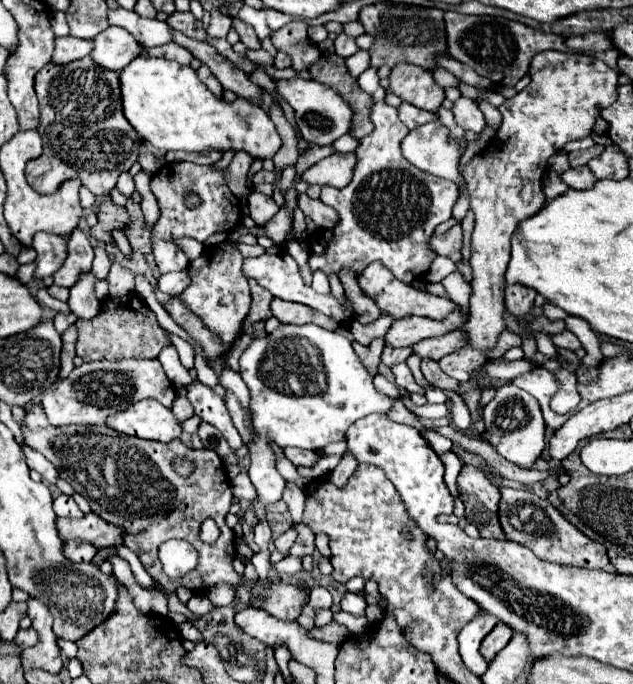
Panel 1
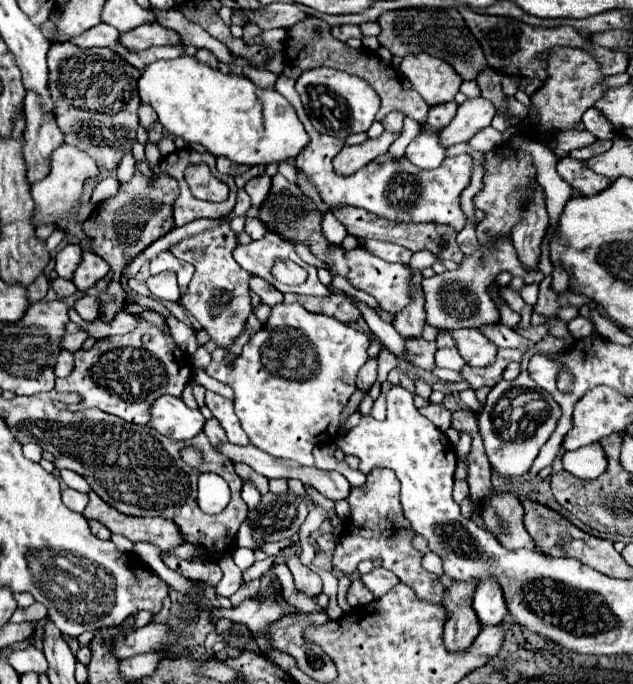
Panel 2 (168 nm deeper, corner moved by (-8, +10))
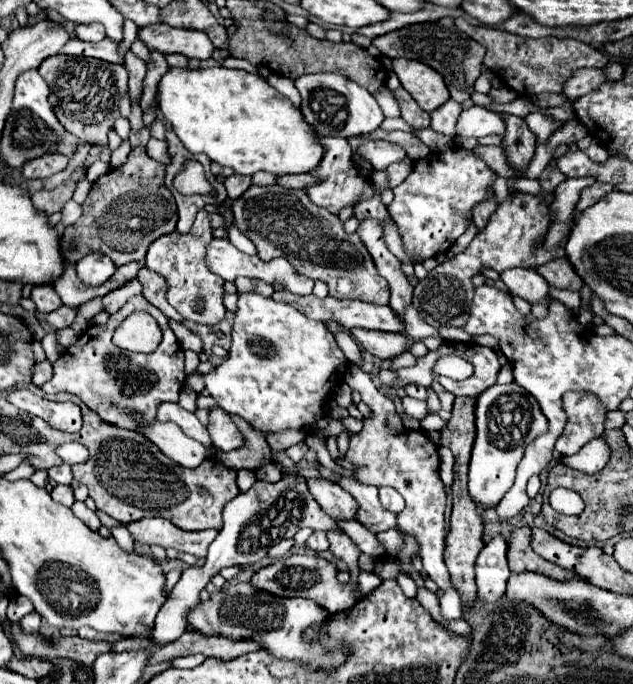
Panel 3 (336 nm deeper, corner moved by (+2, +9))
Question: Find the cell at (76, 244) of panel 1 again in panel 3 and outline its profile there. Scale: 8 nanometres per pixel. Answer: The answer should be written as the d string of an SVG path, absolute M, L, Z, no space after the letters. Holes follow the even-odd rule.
M89 253L77 263L77 275L87 285L105 283L115 275L115 271L117 271L117 265L101 253Z

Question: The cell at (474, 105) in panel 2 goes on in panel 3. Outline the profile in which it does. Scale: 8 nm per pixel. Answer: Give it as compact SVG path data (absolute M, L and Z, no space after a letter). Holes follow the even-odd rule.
M479 105L465 109L457 121L457 135L459 137L487 137L487 135L503 135L505 121L501 115L491 113Z

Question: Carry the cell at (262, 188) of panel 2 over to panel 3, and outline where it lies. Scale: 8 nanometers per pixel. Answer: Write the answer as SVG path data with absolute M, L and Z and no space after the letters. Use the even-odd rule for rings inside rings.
M231 175L231 177L225 179L225 187L227 187L229 199L237 199L237 197L241 197L251 187L251 177Z

